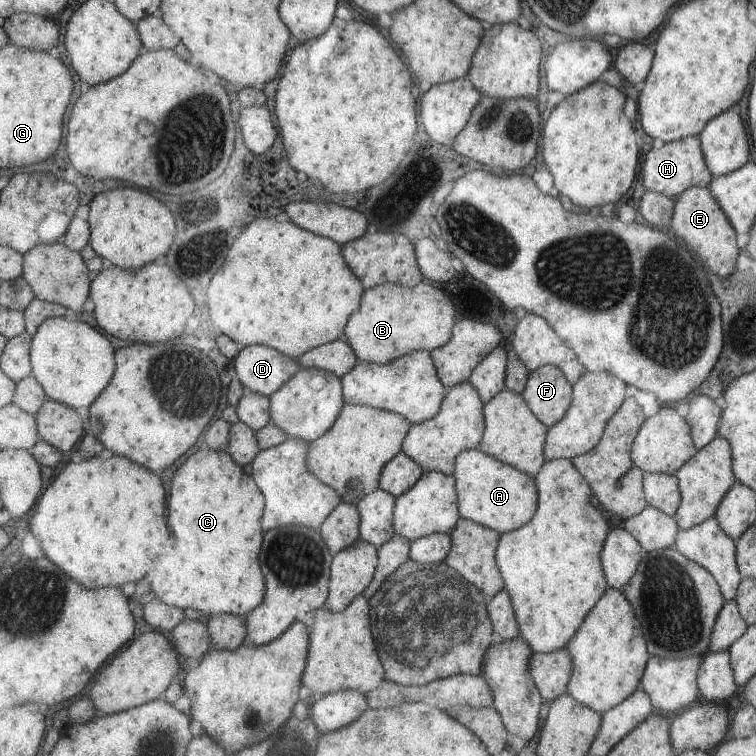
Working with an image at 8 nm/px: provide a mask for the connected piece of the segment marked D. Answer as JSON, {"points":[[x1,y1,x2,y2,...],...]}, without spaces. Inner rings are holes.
{"points":[[248,345,235,362,246,388,268,397,277,393,303,367,298,359,267,345]]}

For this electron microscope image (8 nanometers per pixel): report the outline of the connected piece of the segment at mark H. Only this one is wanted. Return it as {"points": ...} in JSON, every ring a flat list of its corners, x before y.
{"points":[[688,136,664,143,661,148,651,147,641,164,641,184,645,191,663,194,670,199,677,198,689,187,708,187,712,174,707,170,698,136]]}

